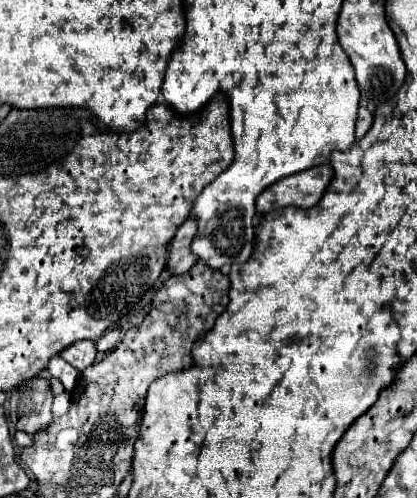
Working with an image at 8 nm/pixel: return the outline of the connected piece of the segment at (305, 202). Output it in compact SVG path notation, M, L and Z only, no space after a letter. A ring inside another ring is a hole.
M327 164L309 168L305 172L291 174L287 178L277 180L275 184L267 186L255 200L257 214L267 214L277 208L311 208L317 204L329 184L329 178L333 178L333 170Z

